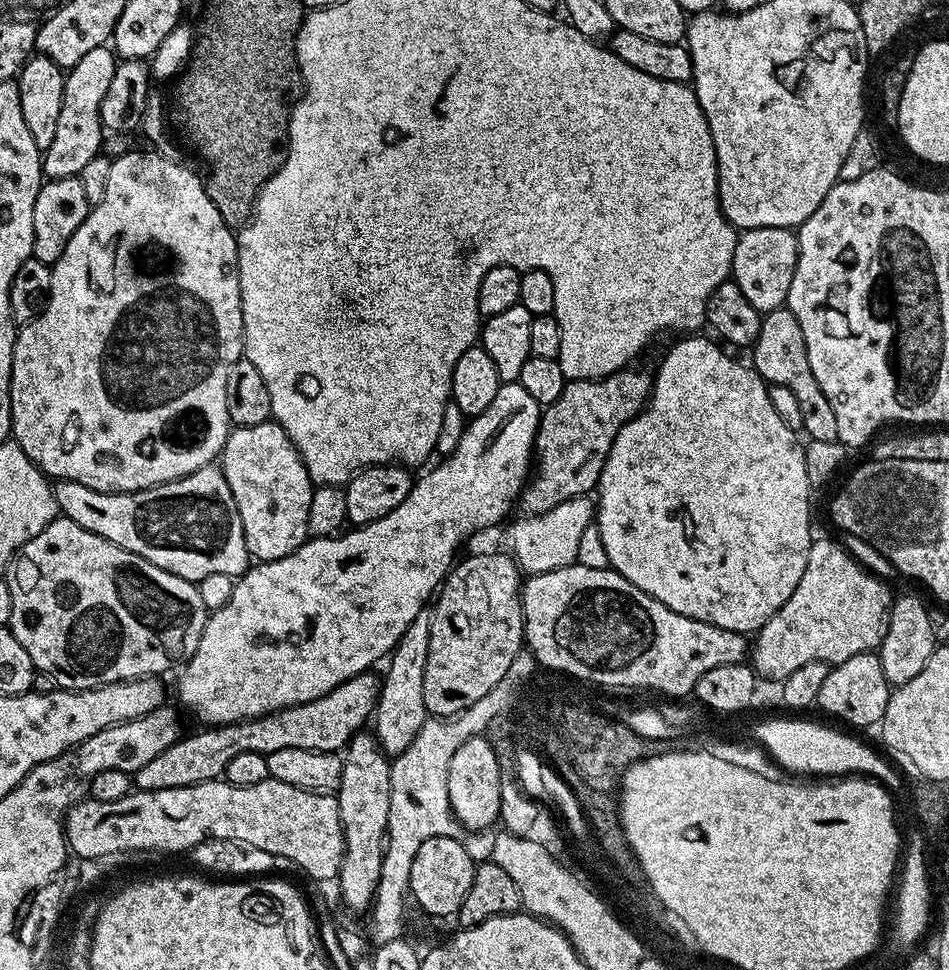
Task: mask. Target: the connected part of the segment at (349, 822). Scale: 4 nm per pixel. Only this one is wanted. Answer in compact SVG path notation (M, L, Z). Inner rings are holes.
M361 730L343 749L342 778L335 793L344 831L344 857L338 885L344 904L352 912L367 913L372 907L382 870L388 819L390 818L391 763L371 731Z

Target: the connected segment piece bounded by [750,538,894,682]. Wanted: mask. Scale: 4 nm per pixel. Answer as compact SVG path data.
M813 539L810 546L810 558L806 558L806 571L802 573L802 578L798 581L798 586L794 586L794 594L790 594L790 598L786 598L786 602L778 609L767 622L761 626L760 631L755 633L754 639L750 644L750 664L754 669L757 677L775 682L784 681L788 675L793 674L794 670L801 669L803 665L810 662L824 662L829 665L841 664L846 662L846 658L854 658L854 654L862 654L879 649L881 637L885 633L885 625L888 623L888 614L890 605L894 599L893 593L888 593L888 588L876 576L871 576L846 549L840 544L835 544L832 540Z

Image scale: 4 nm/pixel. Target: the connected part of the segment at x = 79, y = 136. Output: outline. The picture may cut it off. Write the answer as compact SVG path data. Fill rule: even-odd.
M105 46L90 50L90 54L85 54L78 61L78 66L67 69L62 110L58 114L54 142L50 142L50 146L42 152L42 172L48 180L61 180L67 176L79 177L82 166L86 166L90 158L101 155L106 129L100 120L100 107L114 78L117 63L115 51Z

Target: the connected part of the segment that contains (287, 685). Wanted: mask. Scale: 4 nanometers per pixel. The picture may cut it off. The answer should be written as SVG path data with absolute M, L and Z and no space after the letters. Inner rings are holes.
M501 383L498 394L494 394L490 406L486 406L486 410L482 410L482 414L471 417L465 423L464 433L459 439L457 448L452 453L445 455L437 468L430 469L421 480L419 477L413 483L410 494L406 494L406 502L402 502L402 506L390 510L390 514L386 514L386 518L348 530L352 532L345 531L343 534L335 536L309 538L304 541L301 548L286 554L286 558L253 563L248 571L236 580L234 594L230 594L230 600L226 602L226 606L215 609L209 615L206 626L202 630L202 638L198 642L198 650L194 650L194 654L188 657L186 663L179 669L179 672L181 671L180 681L176 684L176 692L180 695L181 702L190 711L196 712L197 718L202 722L201 725L239 724L242 720L253 720L259 716L269 716L272 712L281 712L282 709L290 706L314 702L314 698L322 698L322 694L330 694L330 690L334 690L334 686L369 671L373 666L376 666L372 664L378 663L380 659L383 661L402 638L406 628L414 622L414 618L418 618L418 614L425 611L426 605L435 597L440 585L444 582L444 577L448 575L457 559L456 551L459 550L460 543L467 536L472 536L475 532L482 531L483 528L494 527L499 520L505 519L504 521L507 521L509 519L509 517L507 518L508 511L517 507L520 493L523 492L534 468L536 431L540 425L541 411L542 406L538 402L534 402L534 398L530 398L530 394L526 394L526 390L522 390L520 383Z

